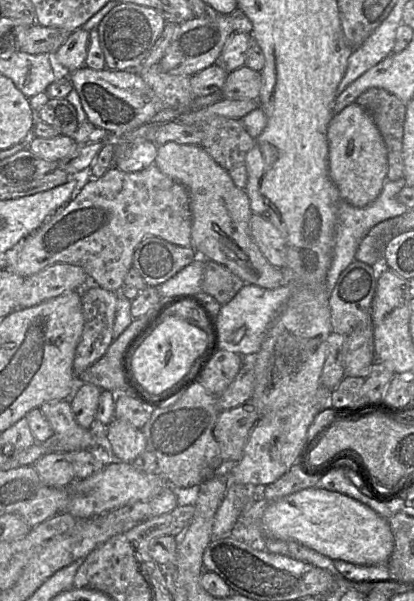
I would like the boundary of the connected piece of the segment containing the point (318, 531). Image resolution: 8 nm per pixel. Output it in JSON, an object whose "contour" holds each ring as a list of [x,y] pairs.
{"contour":[[[315,487],[268,502],[259,524],[265,537],[296,541],[333,560],[358,565],[385,563],[394,548],[387,519],[349,496]]]}

